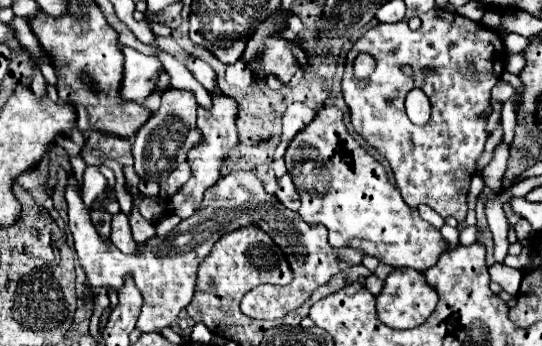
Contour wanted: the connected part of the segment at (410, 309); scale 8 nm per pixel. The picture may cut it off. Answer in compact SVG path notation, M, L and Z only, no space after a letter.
M394 268L388 278L384 280L384 288L376 298L376 308L380 320L390 328L416 328L420 326L436 308L436 292L432 286L426 284L424 276L412 268Z

